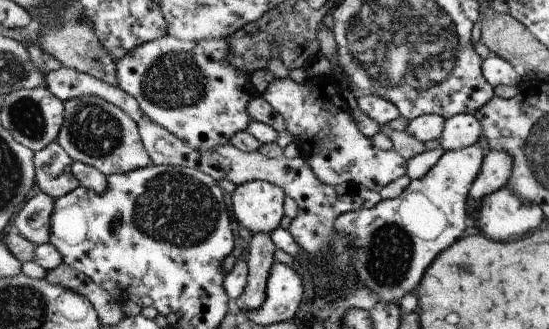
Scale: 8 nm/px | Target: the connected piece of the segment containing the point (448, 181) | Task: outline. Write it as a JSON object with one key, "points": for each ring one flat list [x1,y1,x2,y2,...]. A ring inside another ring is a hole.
{"points":[[478,142,462,149,445,151,424,177,411,180,408,187,398,197,381,199,374,207,368,209,346,212,335,221,336,231,342,236,352,236,355,239,350,245,355,257,352,265,357,271,356,275,367,288,374,290,381,300,398,302,406,293,410,291,416,293,422,276,436,256,461,238,464,230,470,225,469,193,485,160,484,151]]}

